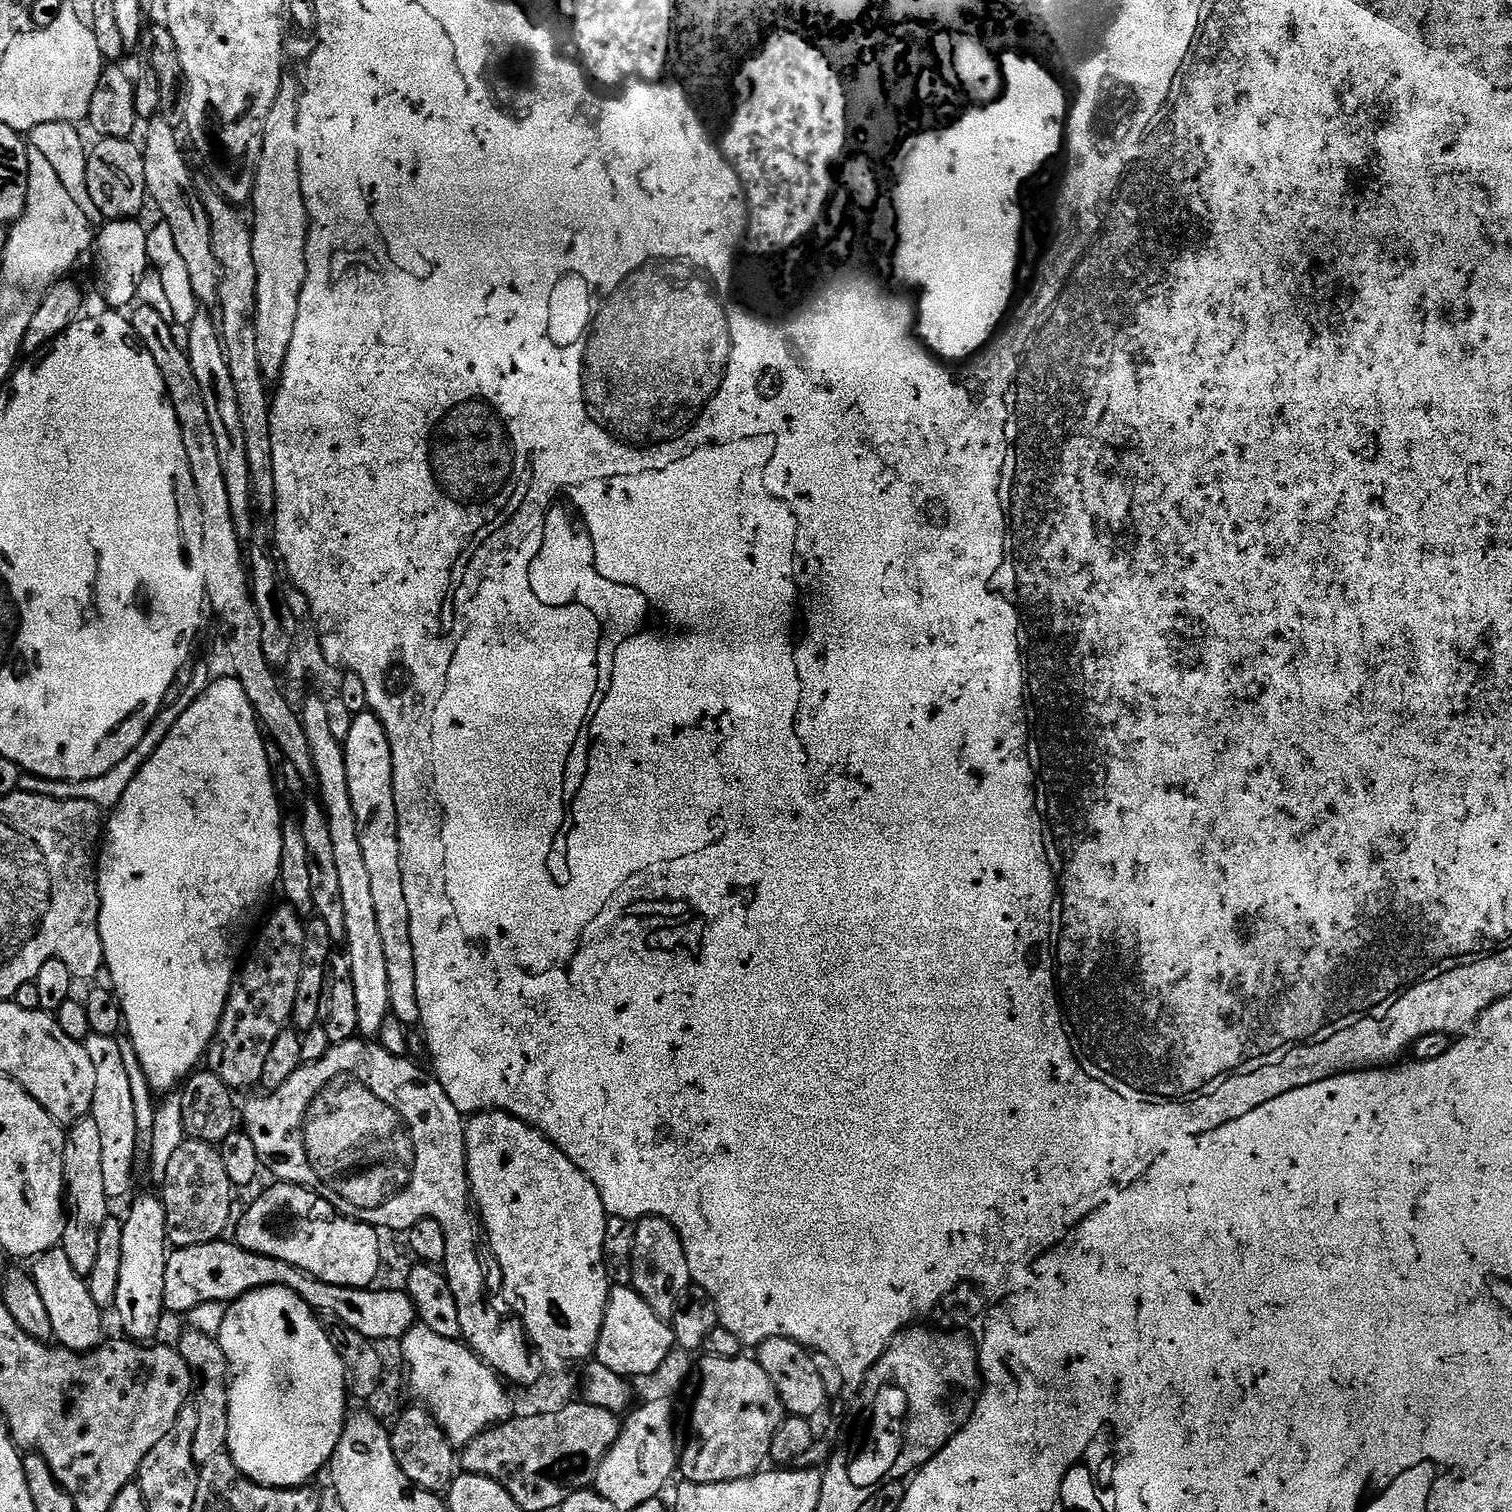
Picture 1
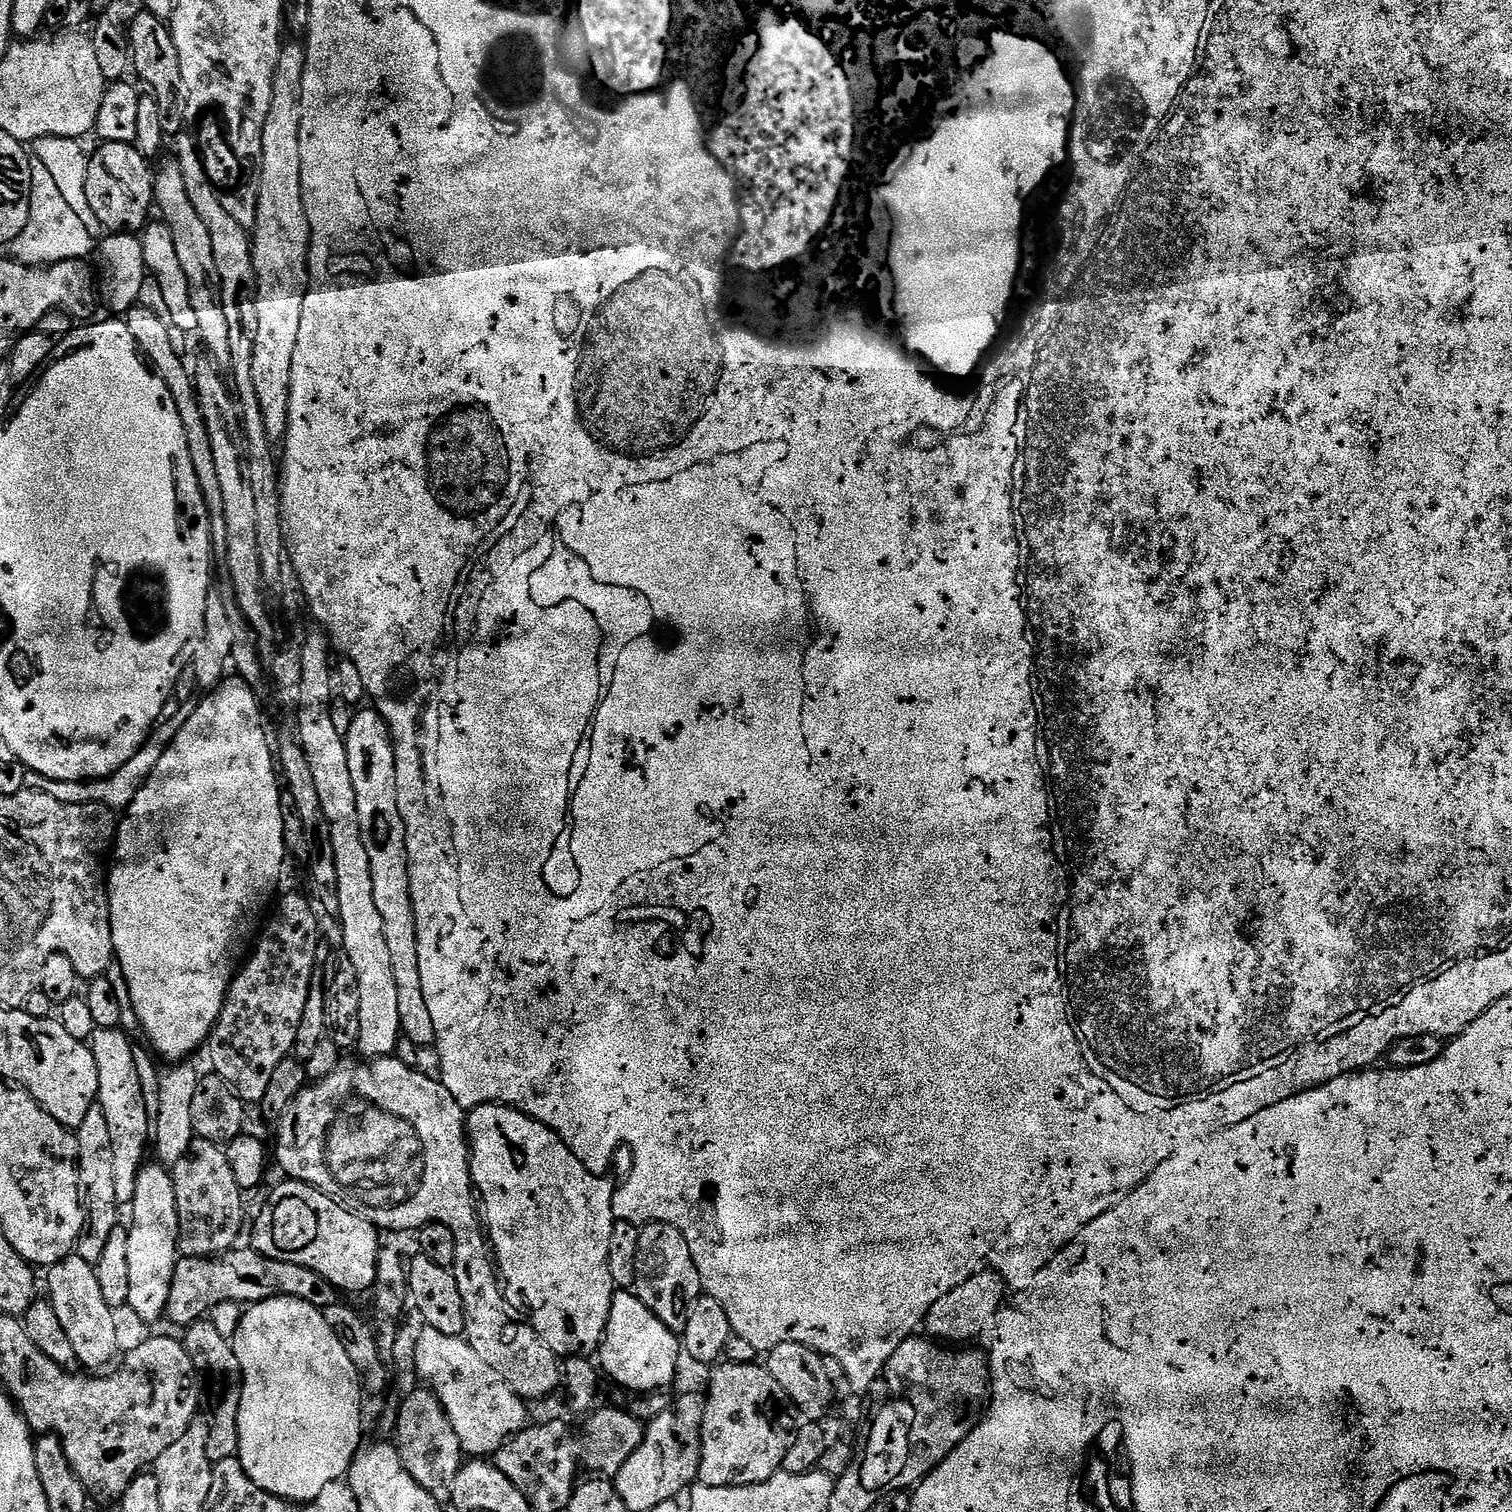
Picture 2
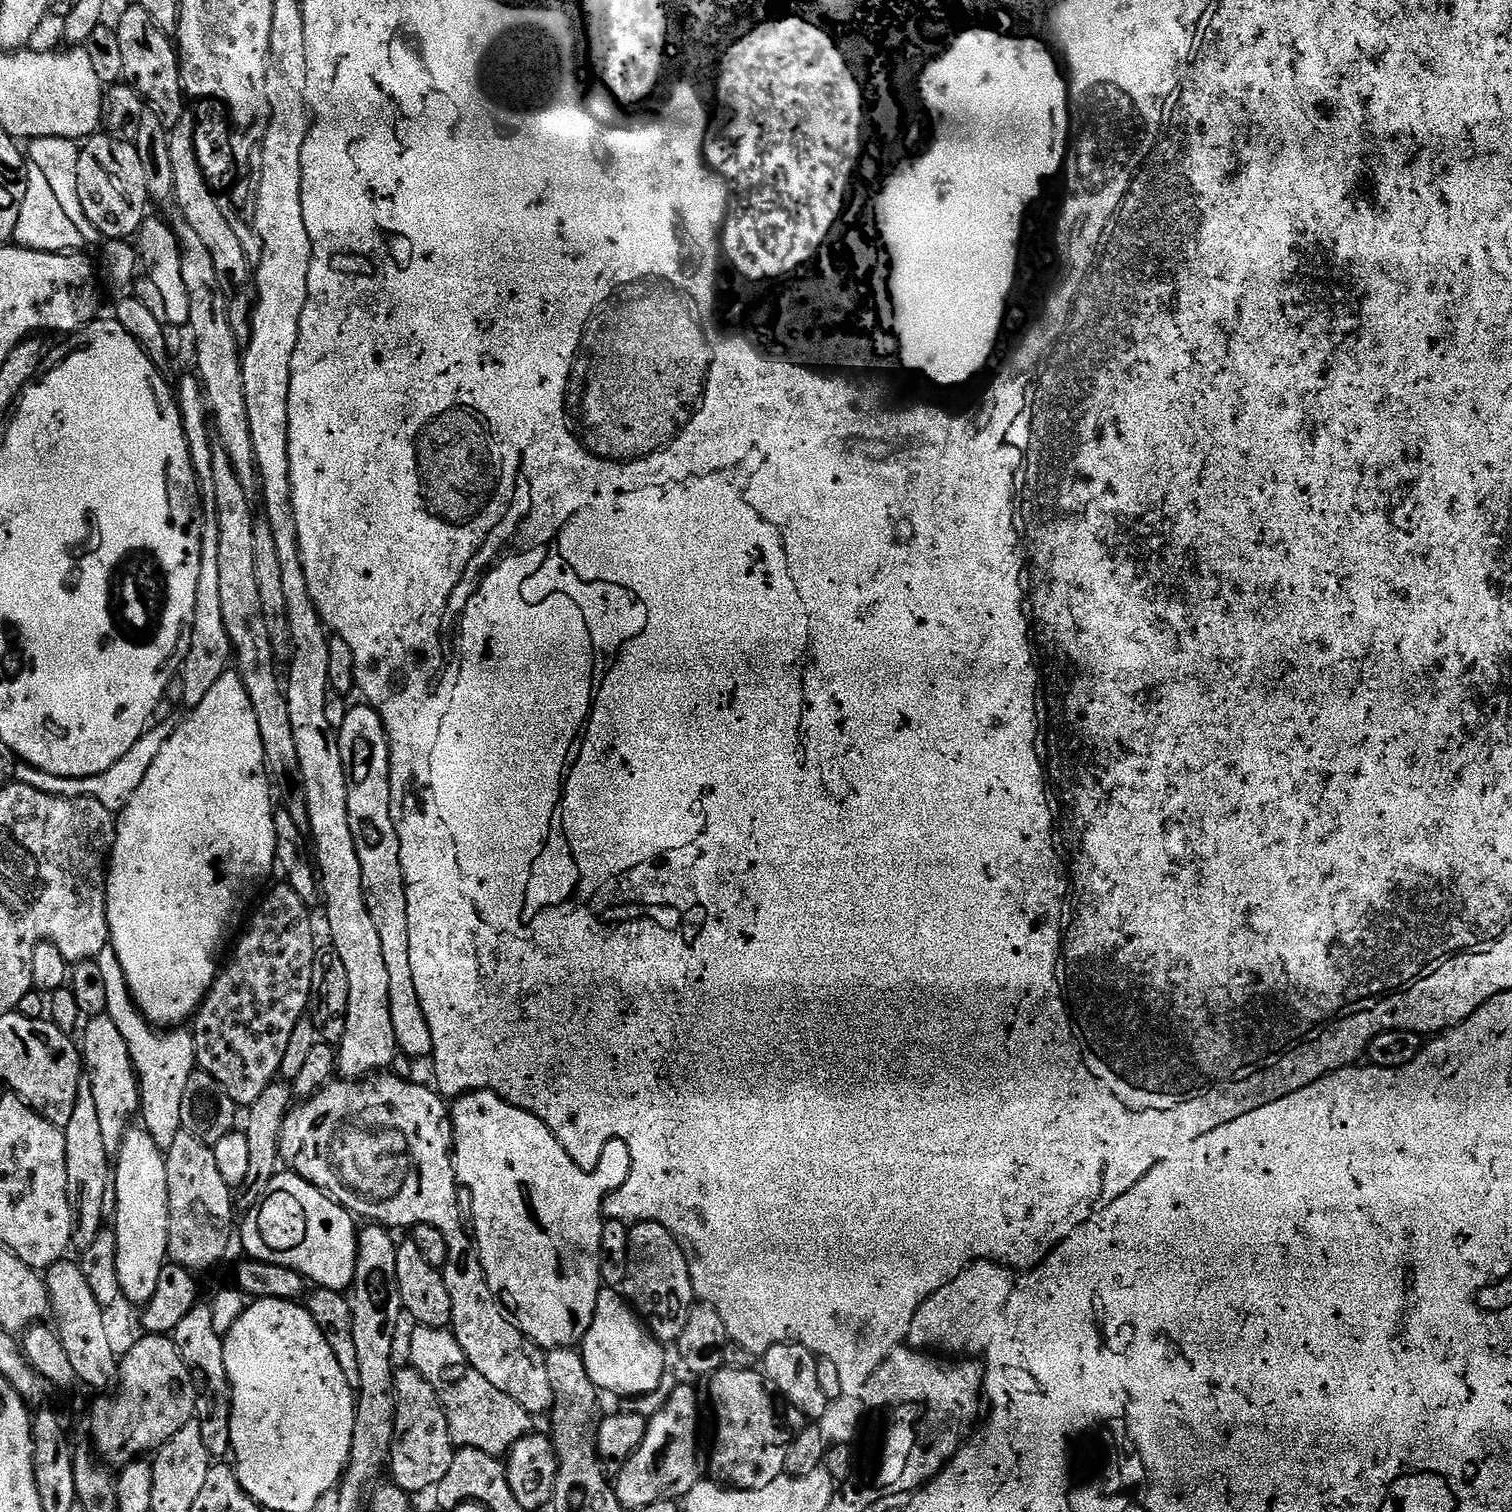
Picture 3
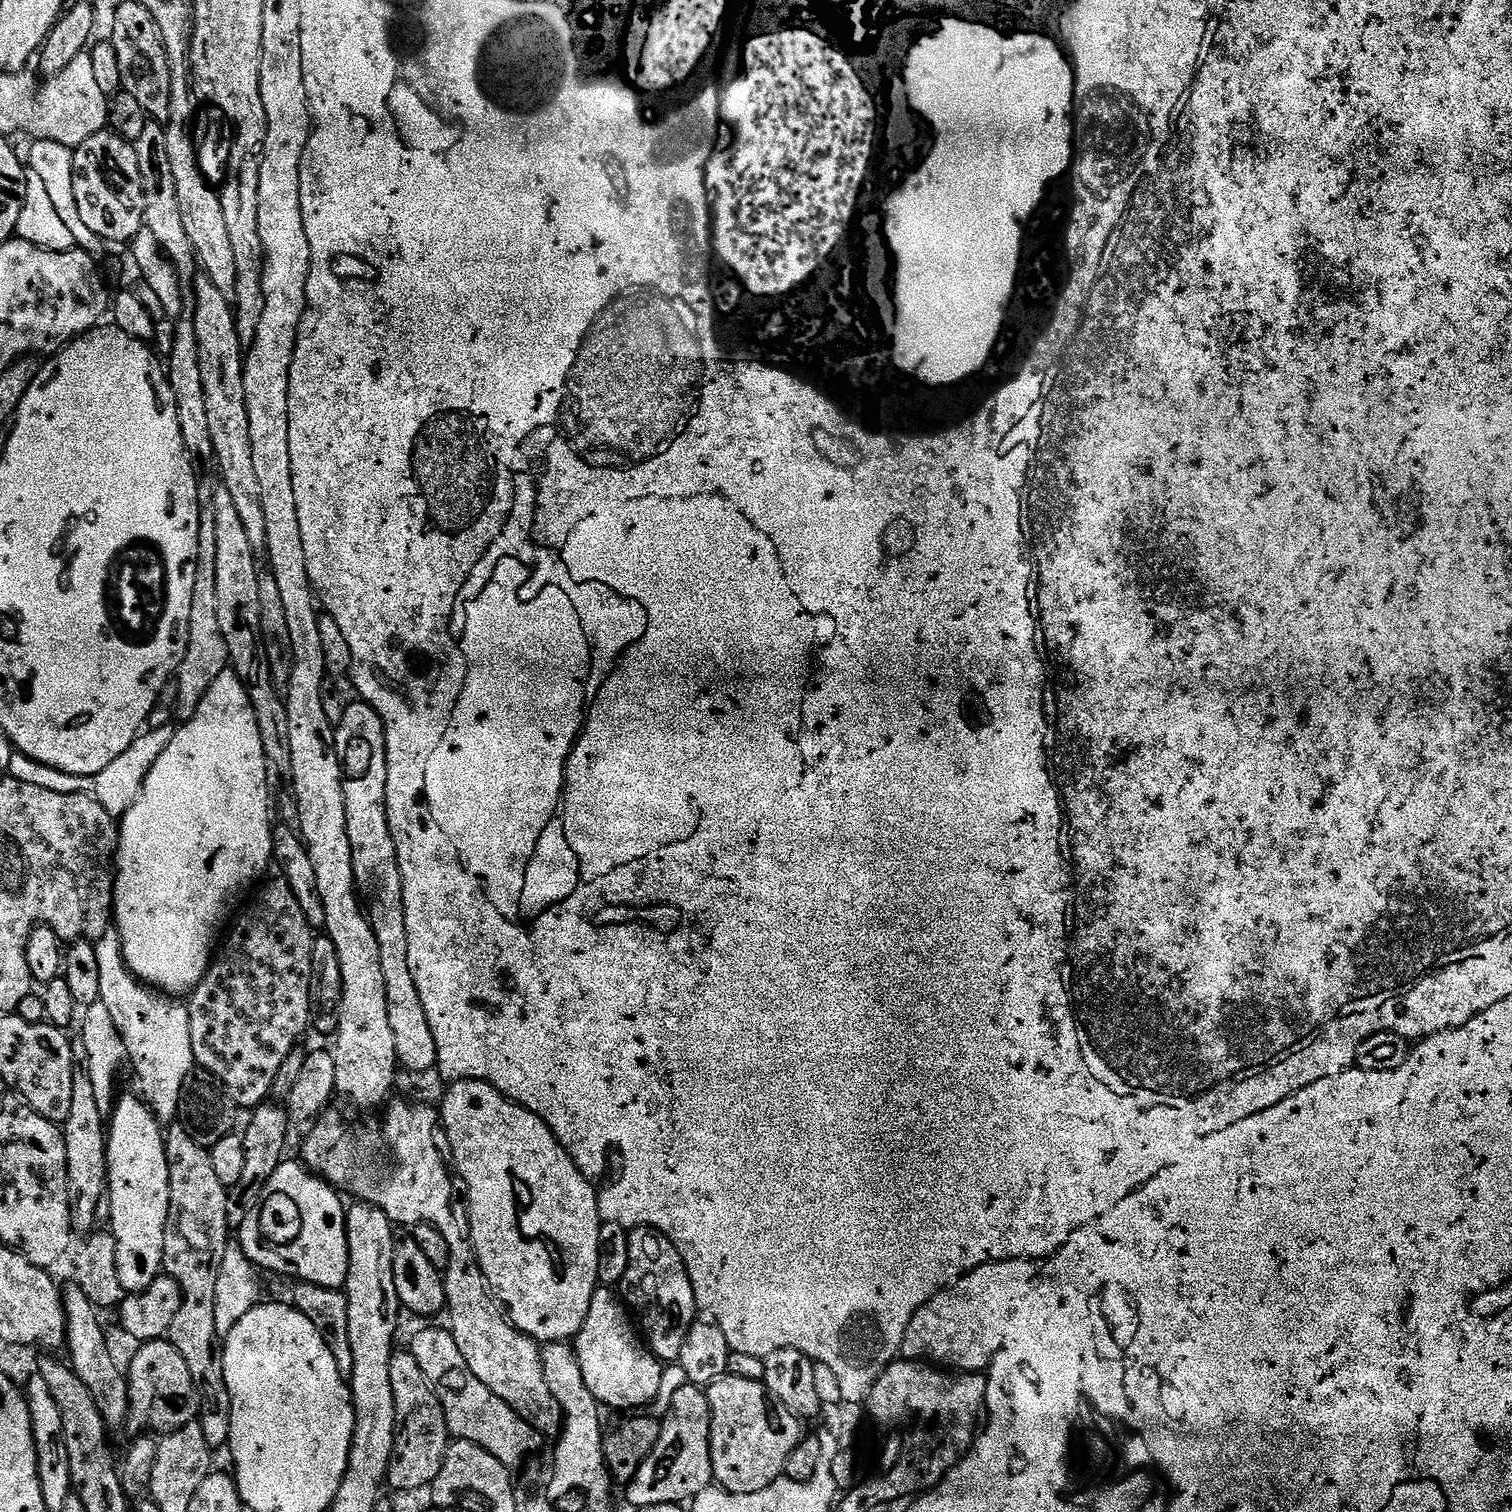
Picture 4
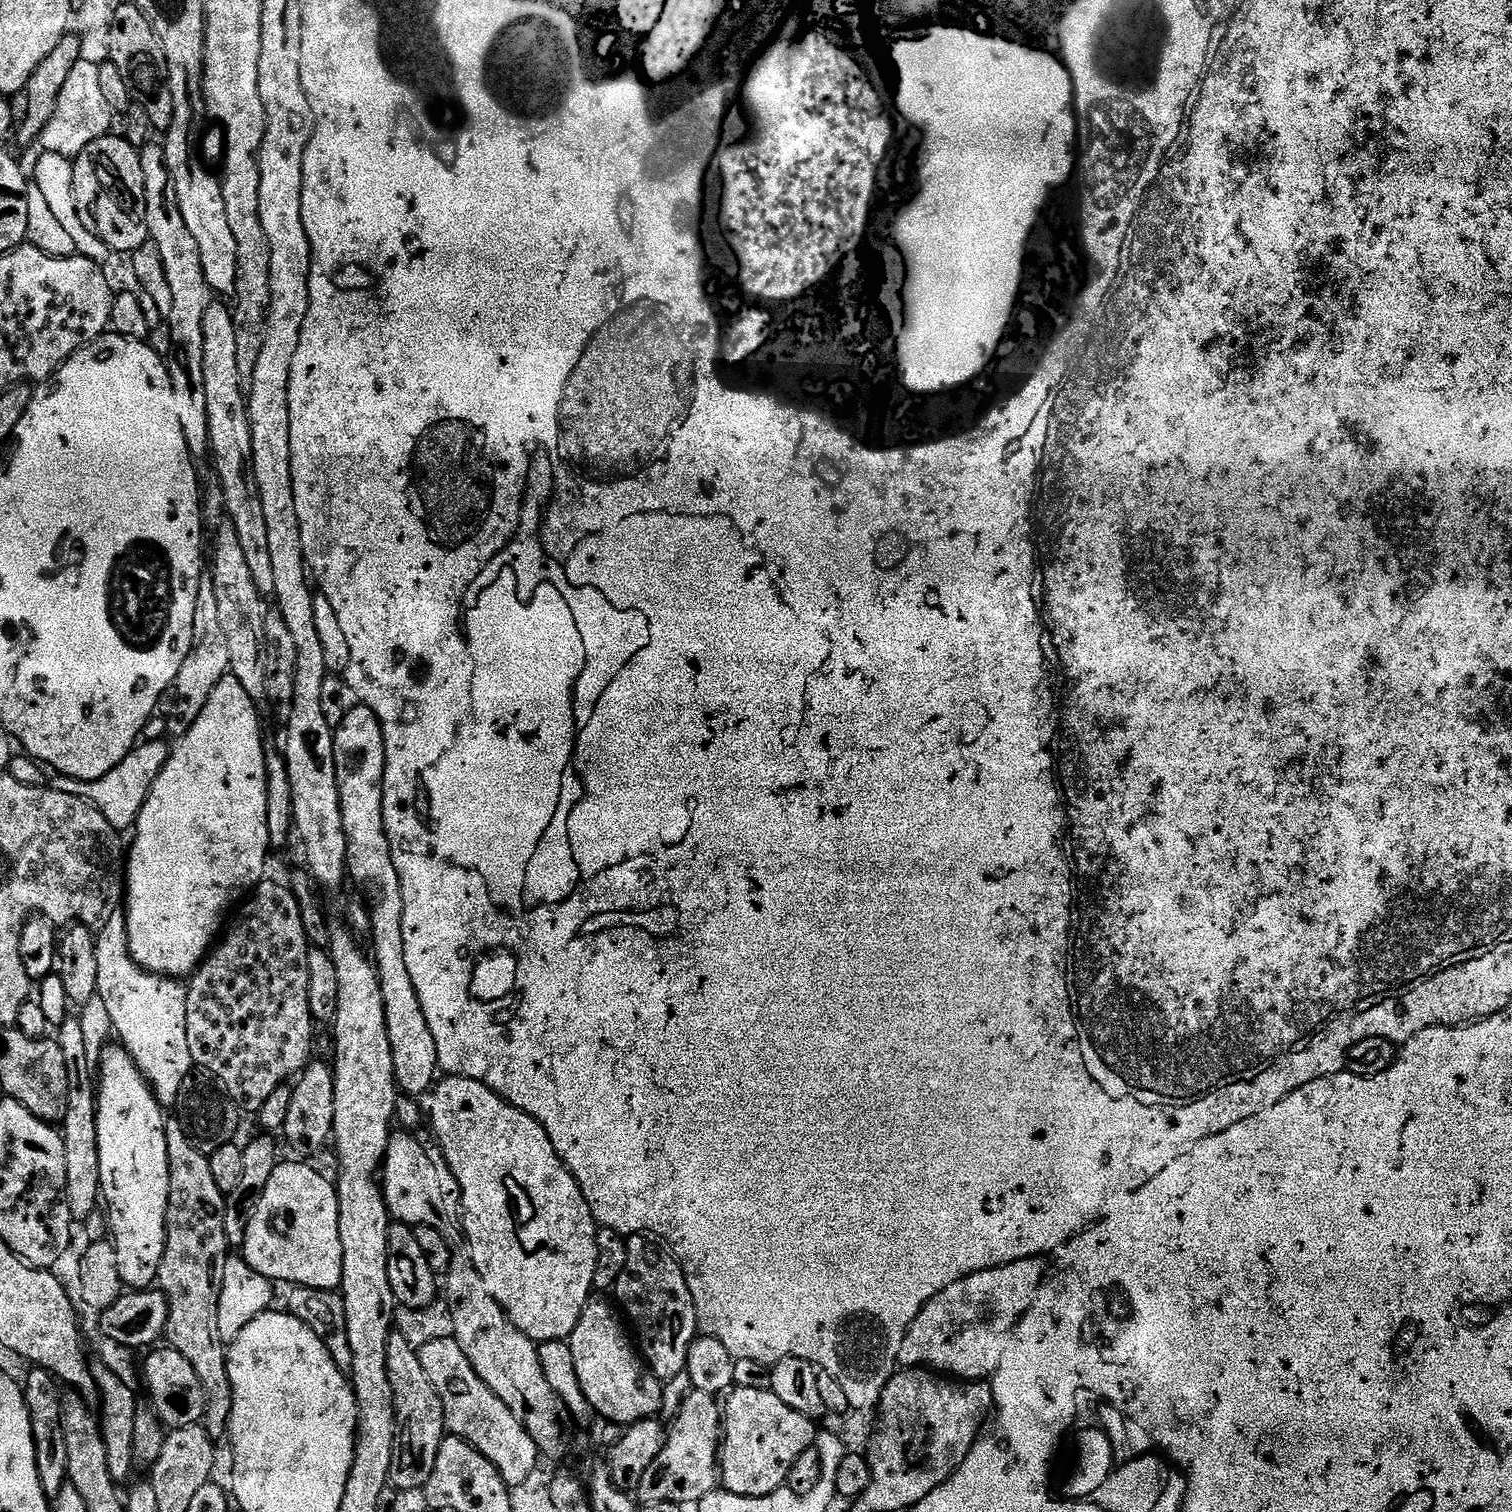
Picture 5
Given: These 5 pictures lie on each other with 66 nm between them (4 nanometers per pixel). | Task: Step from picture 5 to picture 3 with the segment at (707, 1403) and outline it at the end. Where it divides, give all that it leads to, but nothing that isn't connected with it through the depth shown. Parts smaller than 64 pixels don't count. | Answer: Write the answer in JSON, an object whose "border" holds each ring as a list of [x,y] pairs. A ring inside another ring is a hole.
{"border":[[[680,1384],[668,1396],[664,1408],[657,1410],[648,1420],[648,1429],[638,1450],[619,1469],[620,1477],[614,1480],[618,1502],[626,1510],[647,1510],[651,1504],[659,1504],[673,1492],[673,1497],[683,1498],[695,1484],[701,1483],[700,1476],[700,1400],[688,1384]]]}

